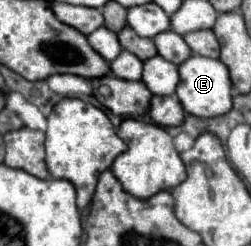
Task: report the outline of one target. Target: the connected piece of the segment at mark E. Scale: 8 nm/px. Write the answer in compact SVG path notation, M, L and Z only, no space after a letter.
M194 54L178 66L178 74L180 82L176 86L176 96L184 112L198 118L214 118L226 114L232 108L232 82L228 76L228 68L220 60Z

